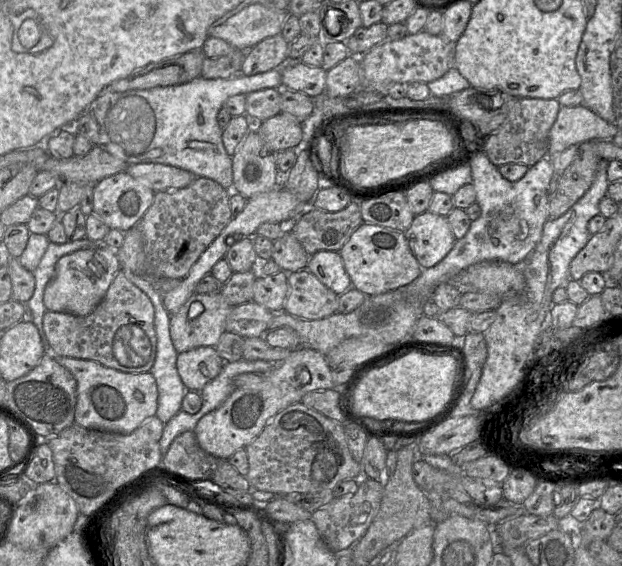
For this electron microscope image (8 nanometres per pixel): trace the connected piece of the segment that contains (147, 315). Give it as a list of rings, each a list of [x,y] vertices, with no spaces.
[[[119,271],[103,300],[87,316],[46,311],[42,326],[52,354],[93,360],[125,373],[148,373],[156,359],[155,311],[149,297]]]

